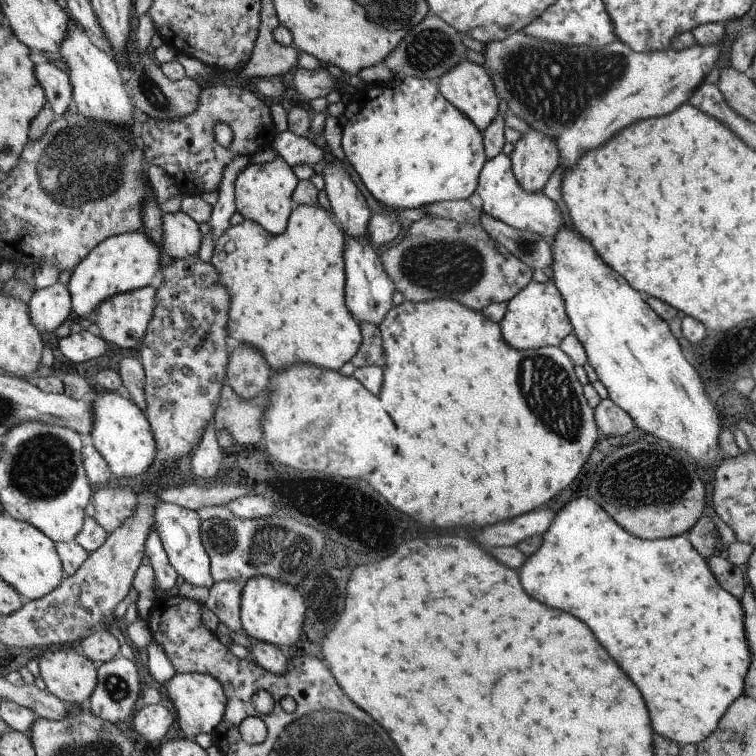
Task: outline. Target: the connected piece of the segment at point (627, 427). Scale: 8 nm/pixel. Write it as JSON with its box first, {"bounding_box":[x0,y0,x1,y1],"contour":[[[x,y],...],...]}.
{"bounding_box":[594,399,634,436],"contour":[[[602,399],[594,410],[597,427],[606,436],[624,436],[634,430],[634,422],[630,420],[631,416],[614,404],[612,399]]]}

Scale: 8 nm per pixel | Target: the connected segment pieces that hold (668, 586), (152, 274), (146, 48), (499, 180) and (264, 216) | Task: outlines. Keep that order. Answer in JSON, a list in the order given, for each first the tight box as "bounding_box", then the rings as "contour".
[{"bounding_box":[520,496,752,746],"contour":[[[582,496],[558,510],[556,524],[552,520],[542,538],[539,549],[526,557],[520,568],[526,594],[570,612],[594,630],[604,650],[642,692],[658,734],[680,746],[706,740],[728,707],[743,694],[752,658],[741,602],[720,586],[687,535],[640,540],[618,526],[595,500]]]},{"bounding_box":[67,229,164,319],"contour":[[[143,229],[131,233],[122,233],[114,237],[108,237],[102,244],[95,246],[91,253],[78,265],[75,266],[70,280],[67,284],[68,290],[72,293],[72,308],[78,316],[92,319],[92,316],[102,304],[115,294],[127,293],[151,284],[158,278],[158,272],[162,269],[164,254],[160,246],[158,246]]]},{"bounding_box":[119,13,203,122],"contour":[[[148,13],[138,16],[134,31],[136,32],[134,42],[136,52],[128,53],[127,64],[119,67],[123,81],[126,83],[126,89],[134,100],[134,107],[140,108],[150,119],[168,122],[183,119],[196,112],[196,109],[199,109],[199,98],[202,97],[203,84],[188,76],[179,81],[172,81],[163,73],[162,65],[153,59],[151,53],[151,40],[157,33],[152,17]]]},{"bounding_box":[476,152,564,241],"contour":[[[503,152],[487,159],[480,171],[476,192],[482,198],[482,212],[517,229],[528,229],[552,241],[558,230],[564,226],[562,212],[556,202],[544,195],[542,191],[526,192],[514,176],[511,158]]]},{"bounding_box":[235,156,299,235],"contour":[[[264,156],[249,164],[235,180],[235,207],[245,219],[253,220],[273,235],[282,234],[295,209],[293,192],[299,179],[281,156]]]}]

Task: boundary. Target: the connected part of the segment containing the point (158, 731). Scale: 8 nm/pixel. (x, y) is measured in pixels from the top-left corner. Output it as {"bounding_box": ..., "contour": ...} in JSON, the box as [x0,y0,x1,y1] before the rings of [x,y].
{"bounding_box":[132,704,174,742],"contour":[[[140,704],[132,718],[132,728],[148,742],[156,742],[166,736],[170,726],[174,724],[174,716],[162,704]]]}

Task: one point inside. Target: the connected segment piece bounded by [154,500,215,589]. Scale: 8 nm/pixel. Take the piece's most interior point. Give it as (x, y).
(180, 529)

